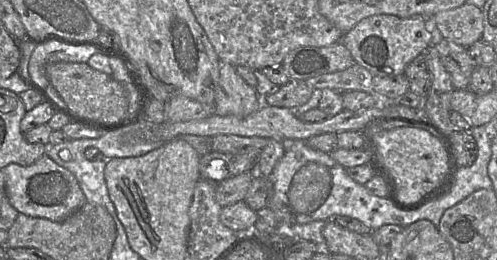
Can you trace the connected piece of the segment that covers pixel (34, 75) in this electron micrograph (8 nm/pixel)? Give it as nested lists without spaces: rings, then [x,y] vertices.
[[[33,38],[18,42],[21,62],[17,73],[31,88],[39,88],[57,109],[68,111],[66,103],[48,81],[45,66],[55,62],[87,63],[97,53],[96,48],[58,40],[37,44]]]

